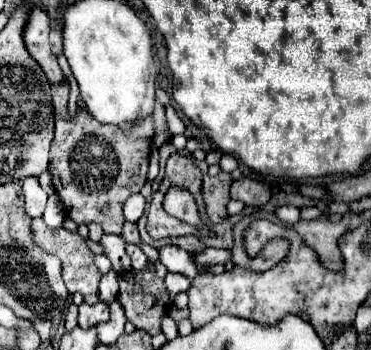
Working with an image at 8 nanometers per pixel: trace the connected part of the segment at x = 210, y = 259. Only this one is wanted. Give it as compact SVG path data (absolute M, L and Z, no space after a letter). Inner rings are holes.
M205 248L201 252L195 252L191 256L193 264L203 268L203 266L215 266L215 264L227 264L231 252L229 250L215 250L215 248Z

